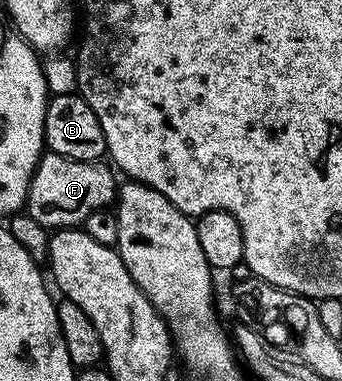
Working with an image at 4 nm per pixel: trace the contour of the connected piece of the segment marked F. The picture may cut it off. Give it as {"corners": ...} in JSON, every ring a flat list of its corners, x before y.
{"corners":[[47,151,39,160,30,189,26,195,25,211,42,228,57,230,85,225,88,214,101,208,110,208,116,200,115,173,102,162,69,160]]}

